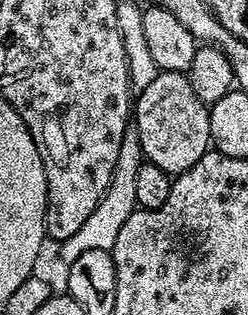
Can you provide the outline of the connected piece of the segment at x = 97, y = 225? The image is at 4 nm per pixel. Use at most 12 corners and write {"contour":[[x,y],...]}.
{"contour":[[138,129],[124,131],[120,155],[96,211],[61,242],[63,262],[113,250],[138,208],[144,163]]}

